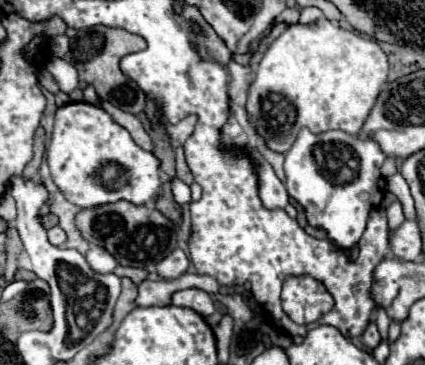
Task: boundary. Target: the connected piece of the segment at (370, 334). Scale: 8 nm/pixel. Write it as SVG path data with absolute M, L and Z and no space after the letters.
M370 320L368 328L364 330L364 334L362 334L362 342L364 342L368 348L376 348L376 346L378 346L378 342L380 342L380 334L378 334L378 328L376 328L374 320Z

